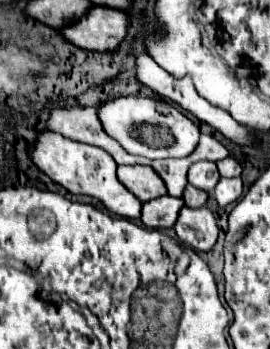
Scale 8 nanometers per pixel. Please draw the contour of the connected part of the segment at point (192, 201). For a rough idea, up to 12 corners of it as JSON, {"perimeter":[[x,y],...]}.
{"perimeter":[[190,186],[184,188],[182,200],[188,208],[204,206],[204,190]]}

